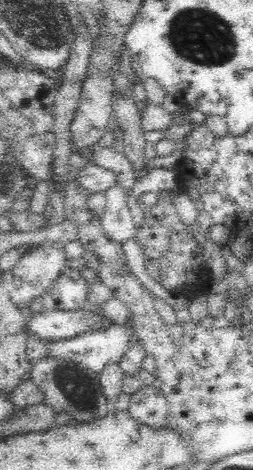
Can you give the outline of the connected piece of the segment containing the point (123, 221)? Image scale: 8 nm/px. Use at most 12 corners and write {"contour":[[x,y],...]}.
{"contour":[[105,191],[105,235],[120,244],[136,235],[129,191]]}

